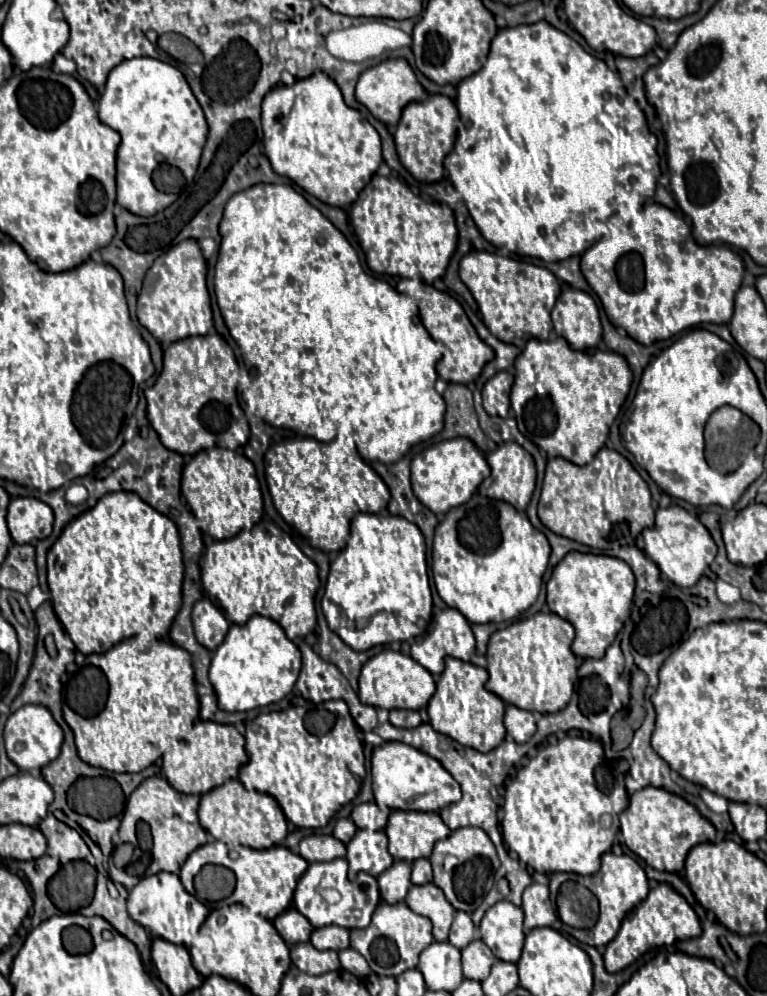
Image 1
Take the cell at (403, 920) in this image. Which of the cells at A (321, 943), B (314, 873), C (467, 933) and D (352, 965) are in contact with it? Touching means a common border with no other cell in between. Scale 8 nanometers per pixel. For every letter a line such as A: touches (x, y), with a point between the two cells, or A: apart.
A: touches (349, 938)
B: touches (369, 922)
C: apart
D: touches (363, 957)

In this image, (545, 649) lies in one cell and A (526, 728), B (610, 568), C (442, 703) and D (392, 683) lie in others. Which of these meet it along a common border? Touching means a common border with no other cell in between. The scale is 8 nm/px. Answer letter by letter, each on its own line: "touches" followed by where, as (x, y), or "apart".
A: touches (521, 708)
B: touches (573, 629)
C: touches (492, 691)
D: apart

